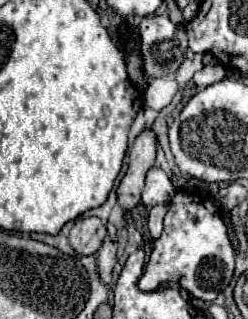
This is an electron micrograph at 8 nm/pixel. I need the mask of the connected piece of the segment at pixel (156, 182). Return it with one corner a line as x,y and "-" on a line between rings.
152,168
146,176
146,188
142,192
142,204
146,208
152,208
156,204
168,204
174,198
176,190
170,182
170,178
160,170

